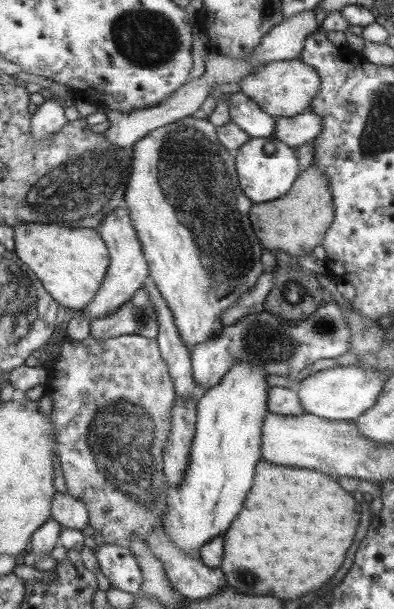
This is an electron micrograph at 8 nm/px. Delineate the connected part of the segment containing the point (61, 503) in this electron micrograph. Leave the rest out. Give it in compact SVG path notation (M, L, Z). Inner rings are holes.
M68 491L57 492L52 501L52 518L62 526L82 530L90 525L88 505L73 497Z

